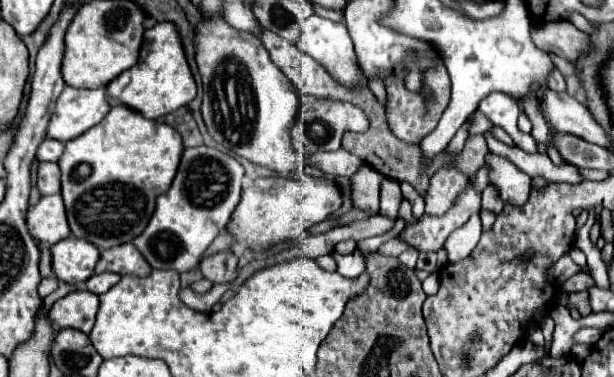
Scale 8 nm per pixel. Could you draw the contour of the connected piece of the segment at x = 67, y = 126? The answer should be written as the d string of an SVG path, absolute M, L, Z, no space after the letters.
M66 86L56 100L54 114L46 128L46 138L68 142L102 122L110 110L104 92L104 86L96 90L76 90Z

